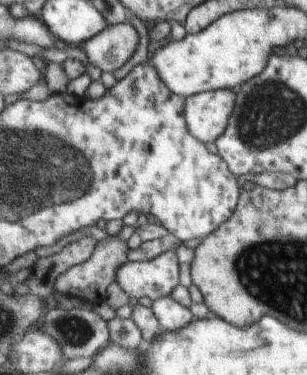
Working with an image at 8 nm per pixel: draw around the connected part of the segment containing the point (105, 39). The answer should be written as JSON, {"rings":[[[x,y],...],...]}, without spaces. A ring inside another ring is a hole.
{"rings":[[[128,20],[104,28],[84,43],[89,63],[104,71],[120,69],[134,55],[140,35]]]}

